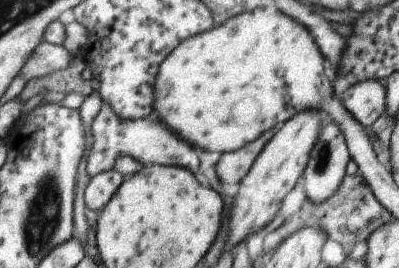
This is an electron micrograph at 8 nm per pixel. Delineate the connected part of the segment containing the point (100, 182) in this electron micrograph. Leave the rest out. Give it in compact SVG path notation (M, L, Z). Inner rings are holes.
M114 169L95 176L83 192L86 206L100 212L118 192L125 179L125 175Z

